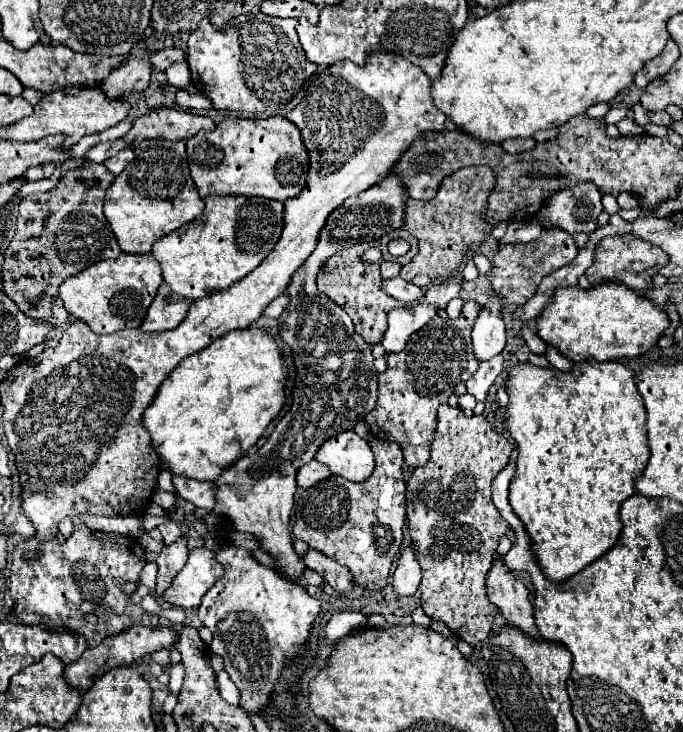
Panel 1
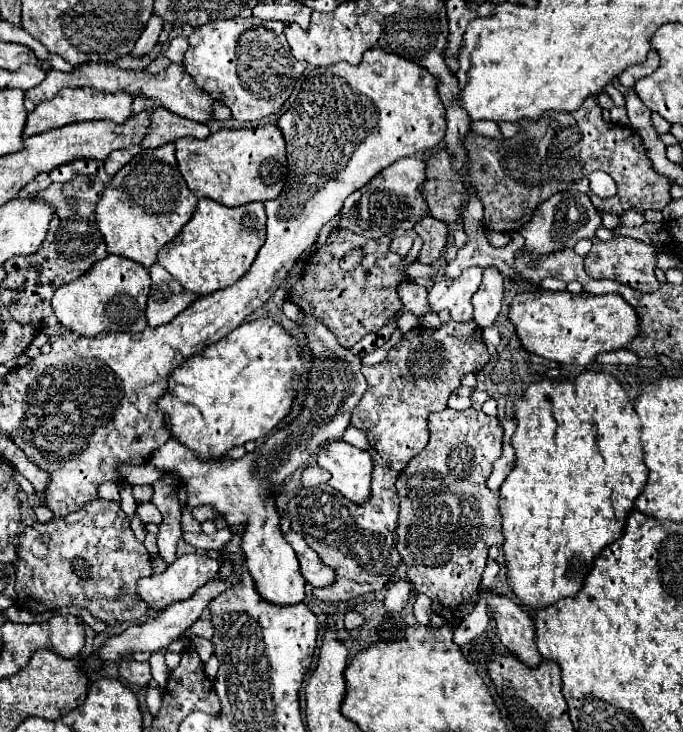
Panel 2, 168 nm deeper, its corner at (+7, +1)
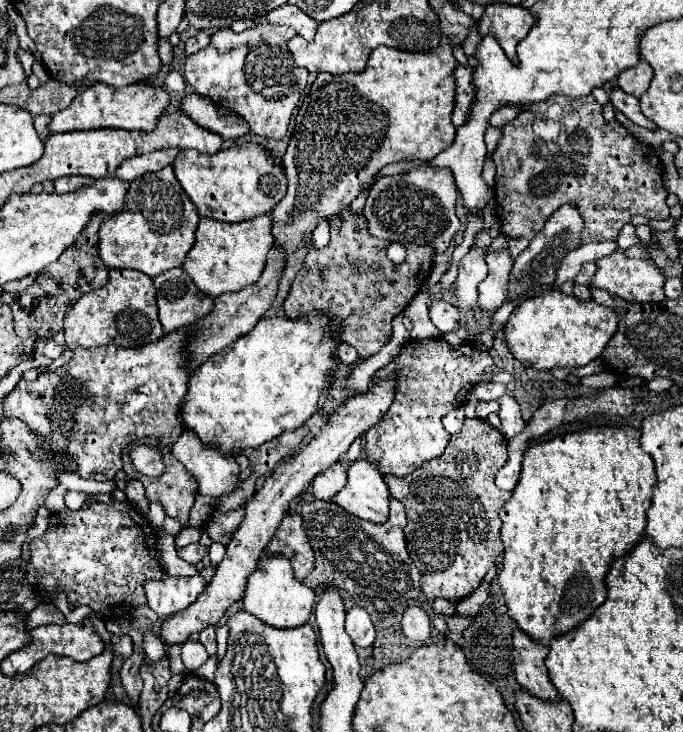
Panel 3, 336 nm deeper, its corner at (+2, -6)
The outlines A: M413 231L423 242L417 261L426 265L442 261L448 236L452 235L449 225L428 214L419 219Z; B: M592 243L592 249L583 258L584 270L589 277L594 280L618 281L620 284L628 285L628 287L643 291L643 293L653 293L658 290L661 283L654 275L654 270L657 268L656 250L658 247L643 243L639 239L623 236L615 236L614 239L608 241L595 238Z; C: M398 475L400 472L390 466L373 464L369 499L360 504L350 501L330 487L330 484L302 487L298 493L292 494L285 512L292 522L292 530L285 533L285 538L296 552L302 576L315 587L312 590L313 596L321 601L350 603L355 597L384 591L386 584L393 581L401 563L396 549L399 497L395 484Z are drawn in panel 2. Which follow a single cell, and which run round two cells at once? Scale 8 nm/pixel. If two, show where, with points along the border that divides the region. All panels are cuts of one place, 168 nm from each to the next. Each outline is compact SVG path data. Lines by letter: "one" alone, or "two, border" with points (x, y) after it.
A: one
B: one
C: two, border (292, 530), (297, 532), (319, 558), (335, 573), (335, 580), (332, 584), (315, 587)

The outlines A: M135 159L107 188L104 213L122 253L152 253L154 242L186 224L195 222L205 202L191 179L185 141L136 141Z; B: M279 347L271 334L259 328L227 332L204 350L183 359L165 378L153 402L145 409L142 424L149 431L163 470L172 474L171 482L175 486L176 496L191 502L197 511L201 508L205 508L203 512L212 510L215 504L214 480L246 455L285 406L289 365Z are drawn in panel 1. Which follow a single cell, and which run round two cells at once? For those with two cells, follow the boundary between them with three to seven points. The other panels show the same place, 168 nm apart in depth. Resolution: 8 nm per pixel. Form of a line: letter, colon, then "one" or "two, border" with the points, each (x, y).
A: one
B: two, border (172, 475), (175, 473), (197, 480), (213, 481)

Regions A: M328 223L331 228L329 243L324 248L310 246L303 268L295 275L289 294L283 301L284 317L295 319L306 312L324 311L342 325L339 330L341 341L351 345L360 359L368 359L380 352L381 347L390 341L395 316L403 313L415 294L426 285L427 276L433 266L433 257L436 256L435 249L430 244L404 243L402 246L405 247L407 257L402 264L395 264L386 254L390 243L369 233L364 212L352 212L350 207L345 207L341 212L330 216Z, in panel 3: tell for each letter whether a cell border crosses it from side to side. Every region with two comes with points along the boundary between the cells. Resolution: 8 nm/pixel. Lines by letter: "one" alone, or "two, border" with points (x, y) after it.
A: one

